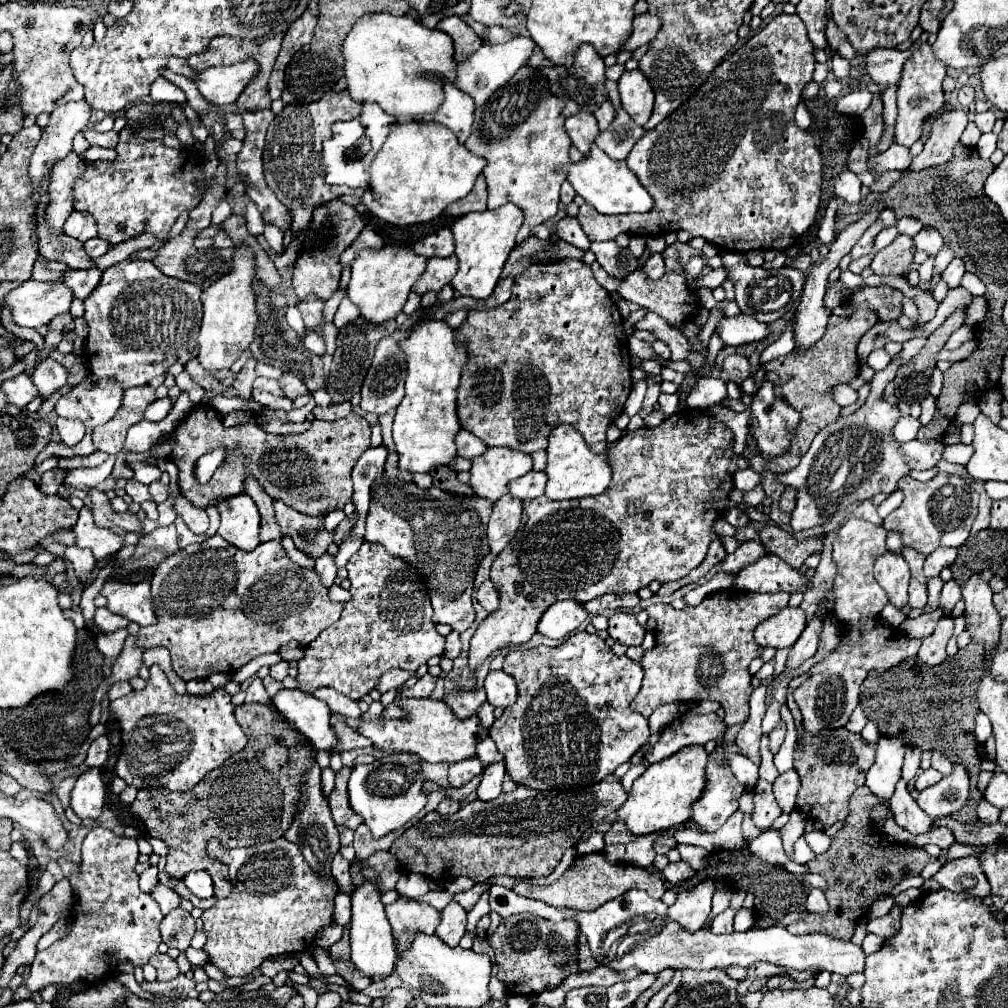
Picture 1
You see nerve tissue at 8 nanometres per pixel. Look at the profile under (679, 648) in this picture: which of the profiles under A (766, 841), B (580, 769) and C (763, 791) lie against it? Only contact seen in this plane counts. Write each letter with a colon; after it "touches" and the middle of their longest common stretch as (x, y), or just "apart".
A: apart
B: touches (637, 693)
C: apart

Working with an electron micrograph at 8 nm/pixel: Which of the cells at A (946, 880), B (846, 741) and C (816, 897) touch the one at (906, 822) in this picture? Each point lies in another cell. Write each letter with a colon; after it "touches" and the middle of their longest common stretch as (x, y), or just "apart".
A: apart
B: apart
C: apart

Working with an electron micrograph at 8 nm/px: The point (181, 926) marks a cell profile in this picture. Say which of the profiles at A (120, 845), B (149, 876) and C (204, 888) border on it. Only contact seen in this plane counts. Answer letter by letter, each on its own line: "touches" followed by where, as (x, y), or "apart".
A: touches (159, 929)
B: apart
C: apart

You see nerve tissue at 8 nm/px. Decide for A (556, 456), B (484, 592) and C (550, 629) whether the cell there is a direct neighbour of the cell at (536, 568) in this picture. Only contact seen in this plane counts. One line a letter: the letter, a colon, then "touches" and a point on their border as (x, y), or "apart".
A: touches (586, 496)
B: touches (497, 594)
C: touches (553, 603)

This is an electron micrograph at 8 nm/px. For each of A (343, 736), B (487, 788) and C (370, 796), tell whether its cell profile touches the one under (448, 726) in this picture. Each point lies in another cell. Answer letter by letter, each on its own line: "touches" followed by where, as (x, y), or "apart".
A: touches (365, 736)
B: apart
C: touches (404, 752)

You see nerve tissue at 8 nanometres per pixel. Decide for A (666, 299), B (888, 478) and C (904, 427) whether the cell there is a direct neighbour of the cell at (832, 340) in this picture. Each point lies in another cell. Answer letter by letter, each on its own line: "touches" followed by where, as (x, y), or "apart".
A: apart
B: touches (808, 448)
C: apart

